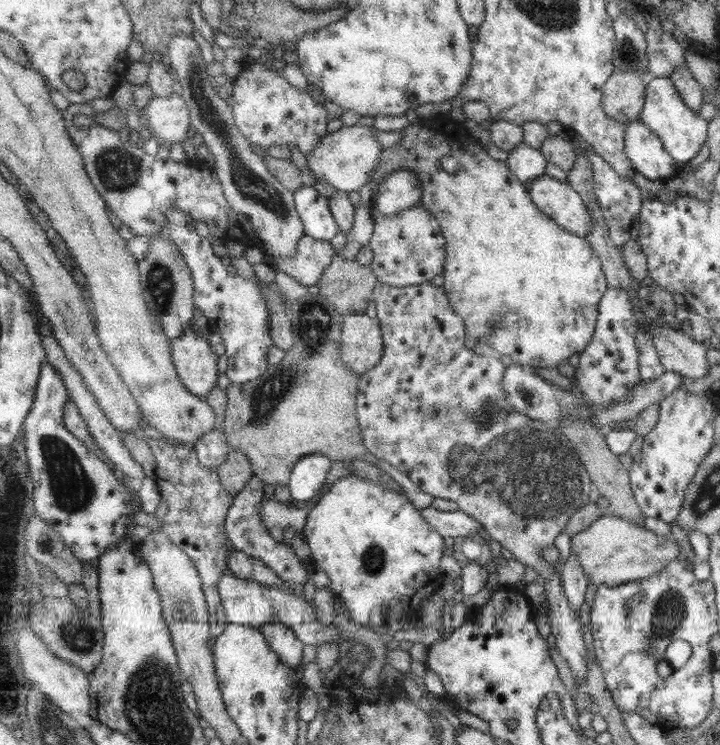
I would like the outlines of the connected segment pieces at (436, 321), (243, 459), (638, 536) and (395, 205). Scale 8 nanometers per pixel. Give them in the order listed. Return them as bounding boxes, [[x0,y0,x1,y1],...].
[[356,281,593,691],[218,448,254,497],[570,516,680,586],[373,169,422,215]]

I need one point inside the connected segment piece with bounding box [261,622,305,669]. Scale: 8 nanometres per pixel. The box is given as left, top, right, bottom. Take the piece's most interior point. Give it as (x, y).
(284, 641)

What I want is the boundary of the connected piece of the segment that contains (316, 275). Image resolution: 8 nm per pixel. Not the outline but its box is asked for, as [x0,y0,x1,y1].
[269,234,338,287]

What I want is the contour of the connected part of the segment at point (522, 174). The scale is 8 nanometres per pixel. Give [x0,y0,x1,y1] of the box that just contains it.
[504,142,547,184]

